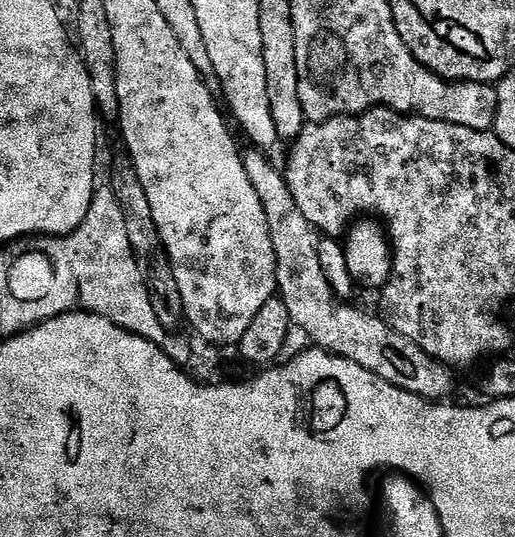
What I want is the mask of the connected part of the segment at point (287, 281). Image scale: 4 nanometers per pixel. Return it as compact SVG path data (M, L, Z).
M249 150L242 151L244 169L248 169L248 177L256 193L260 193L260 201L268 217L272 247L276 249L277 294L284 305L288 305L291 324L303 328L315 348L331 351L348 361L356 361L356 365L364 365L364 369L376 373L376 377L384 377L384 381L408 393L431 401L449 400L454 391L455 372L451 368L424 353L424 349L408 341L408 337L396 333L396 329L389 327L385 319L377 314L369 315L358 307L350 307L354 305L349 302L339 300L332 285L328 285L328 277L324 277L324 269L320 265L319 232L314 230L308 217L296 209L285 174L270 164L266 156L269 154L265 150Z

